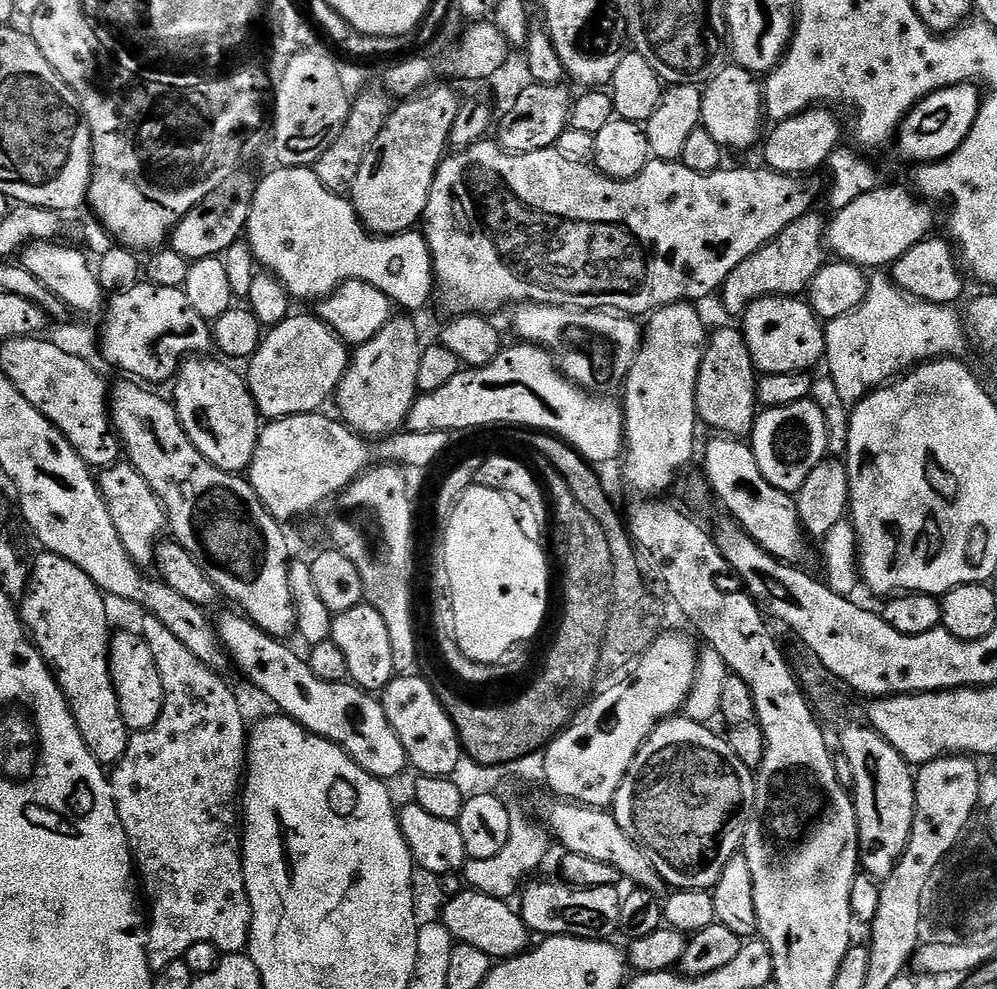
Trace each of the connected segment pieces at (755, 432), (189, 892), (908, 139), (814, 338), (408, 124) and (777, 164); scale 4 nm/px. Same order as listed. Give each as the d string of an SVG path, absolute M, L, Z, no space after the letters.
M811 398L790 406L765 408L757 415L756 424L752 427L750 447L766 482L778 490L796 494L806 478L810 478L810 470L814 470L814 466L821 464L829 455L828 423L816 401Z
M150 615L143 617L139 635L143 636L146 646L150 648L150 654L154 656L154 662L158 668L158 674L162 680L162 690L164 691L164 701L160 710L160 717L152 726L144 732L132 732L128 738L128 745L121 758L110 772L110 783L112 786L112 801L116 804L116 813L120 819L120 825L124 828L124 833L128 839L128 851L132 854L132 862L135 871L138 873L138 880L144 883L144 892L149 896L148 908L146 904L146 927L148 929L148 965L154 970L159 970L167 966L170 962L181 959L194 942L210 942L221 953L240 954L248 947L248 938L252 930L252 911L250 902L246 894L244 885L244 858L242 855L242 828L238 823L238 797L242 792L242 781L246 771L246 753L248 750L248 733L249 729L244 728L244 712L240 709L240 704L236 701L234 693L228 689L228 684L223 679L223 675L211 672L210 669L158 618Z
M972 82L950 84L947 88L922 98L906 114L894 137L894 145L900 151L901 158L909 160L912 166L919 166L933 164L936 160L944 160L954 154L954 150L962 146L974 126L981 99L981 89Z
M767 296L755 300L744 311L742 331L757 373L808 372L816 363L824 360L824 324L803 299Z
M436 86L411 100L397 103L386 126L382 126L382 134L374 138L374 146L370 146L350 193L352 209L369 233L380 238L396 236L421 223L434 174L449 147L452 123L460 113L462 100L452 88L455 87Z
M824 106L807 108L797 116L791 116L779 121L772 133L765 135L762 140L764 148L763 163L774 172L781 172L787 176L803 177L812 174L815 168L823 169L827 165L832 151L841 147L840 120L835 116L835 111Z

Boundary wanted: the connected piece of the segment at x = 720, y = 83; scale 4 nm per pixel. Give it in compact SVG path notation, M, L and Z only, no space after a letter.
M726 66L703 89L702 127L725 150L752 148L761 143L760 127L766 124L762 84L753 73L739 66Z

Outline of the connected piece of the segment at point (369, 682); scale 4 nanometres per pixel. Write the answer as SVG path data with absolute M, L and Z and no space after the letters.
M367 602L354 606L354 610L335 613L330 639L334 646L338 646L338 650L342 650L346 658L348 680L357 688L363 688L369 694L379 694L397 675L393 647L390 646L390 630L386 630L382 614L378 614L378 610L374 610L374 606Z

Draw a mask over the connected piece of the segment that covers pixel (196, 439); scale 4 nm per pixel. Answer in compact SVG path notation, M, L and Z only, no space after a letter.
M188 358L183 361L180 365L180 371L176 373L174 377L174 385L176 384L176 389L173 390L171 399L174 401L176 406L176 413L180 419L180 425L185 434L190 438L190 442L198 450L198 454L202 454L202 458L206 458L212 465L218 470L223 472L231 472L233 474L244 474L247 473L250 466L251 460L254 458L256 443L259 442L260 433L262 429L262 417L256 410L256 403L252 400L251 394L248 392L248 386L243 375L240 376L235 372L232 367L229 366L223 359L215 358L216 360L204 360L208 358Z

